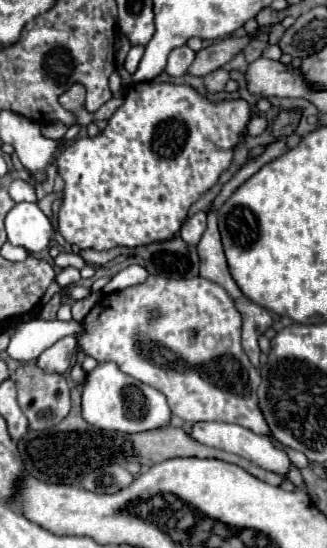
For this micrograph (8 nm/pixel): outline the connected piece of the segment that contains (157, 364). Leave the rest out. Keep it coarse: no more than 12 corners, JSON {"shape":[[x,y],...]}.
{"shape":[[219,284],[103,294],[77,348],[181,420],[271,438],[241,314]]}

